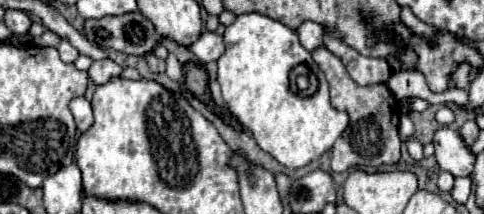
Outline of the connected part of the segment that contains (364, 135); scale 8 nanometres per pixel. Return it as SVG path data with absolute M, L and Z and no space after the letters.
M324 45L314 49L312 57L320 65L320 69L324 71L324 75L330 83L332 105L350 115L348 129L336 139L336 143L332 147L332 171L340 173L352 165L380 167L384 163L388 163L388 165L398 163L400 143L402 143L398 137L400 105L398 105L398 99L390 93L390 89L386 85L368 85L368 87L356 85L348 77L344 63L332 51L328 51Z

